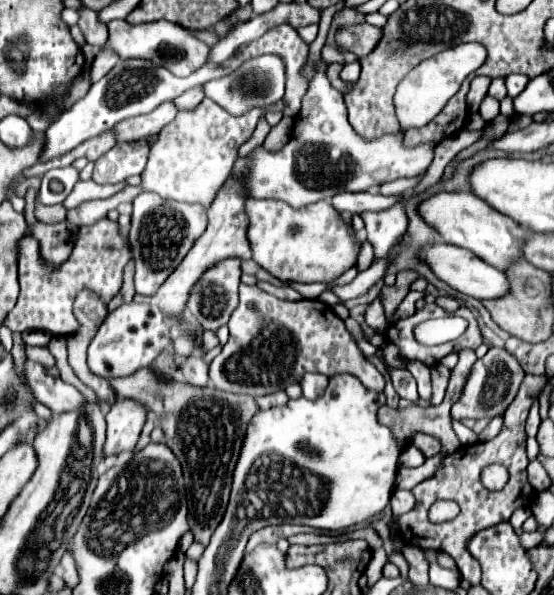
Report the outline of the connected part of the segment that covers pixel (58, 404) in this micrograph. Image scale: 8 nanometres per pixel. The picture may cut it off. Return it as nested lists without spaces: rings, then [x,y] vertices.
[[[35,364],[31,370],[27,370],[27,380],[33,386],[35,398],[47,408],[51,408],[55,414],[83,410],[89,404],[77,388],[65,384],[61,378],[49,376],[41,364]]]

